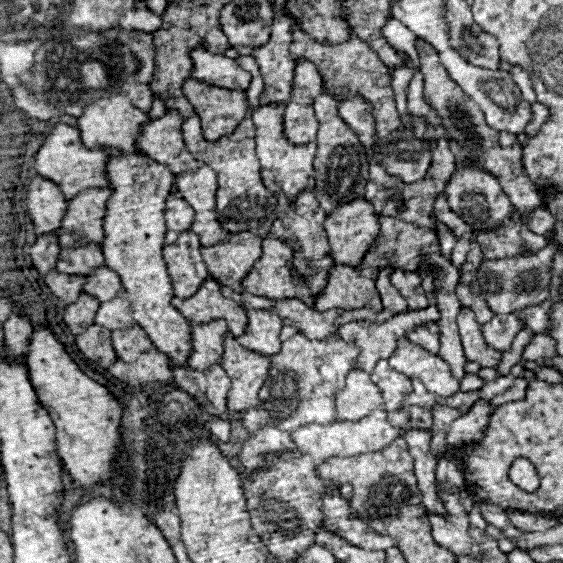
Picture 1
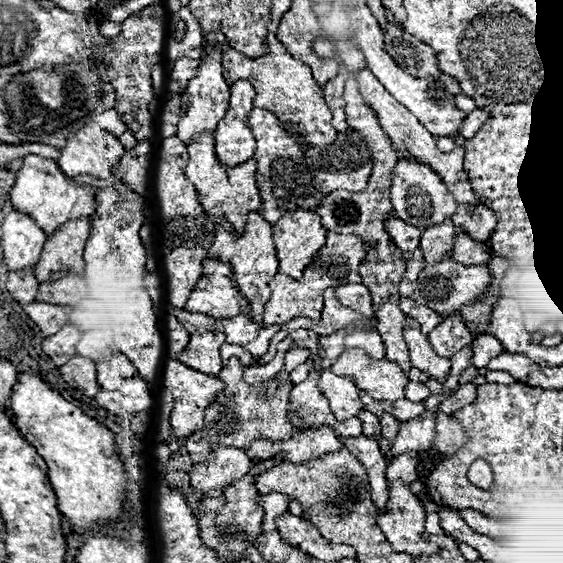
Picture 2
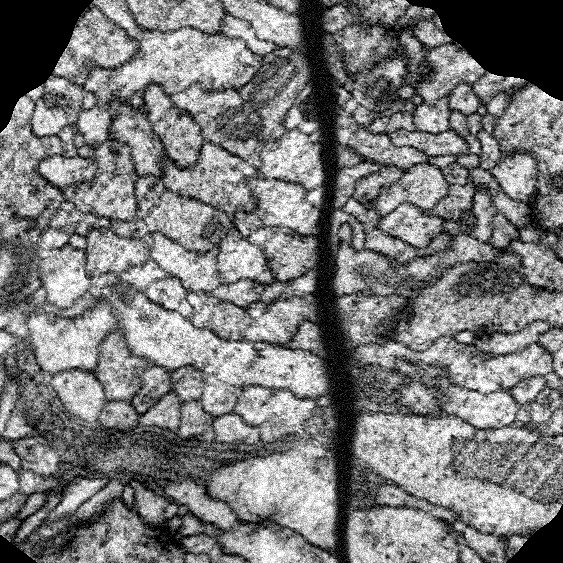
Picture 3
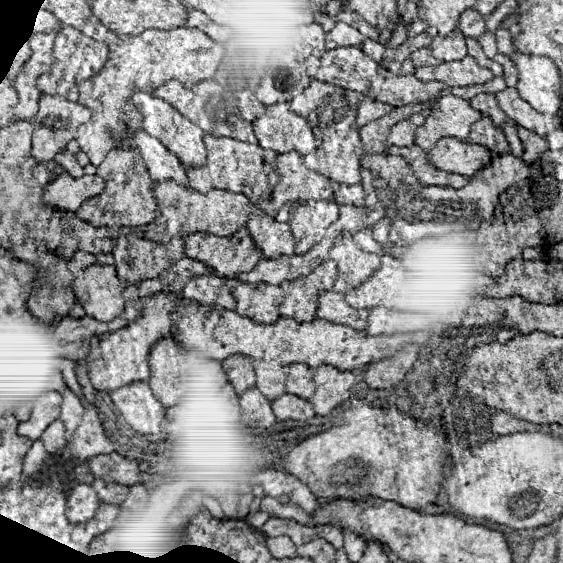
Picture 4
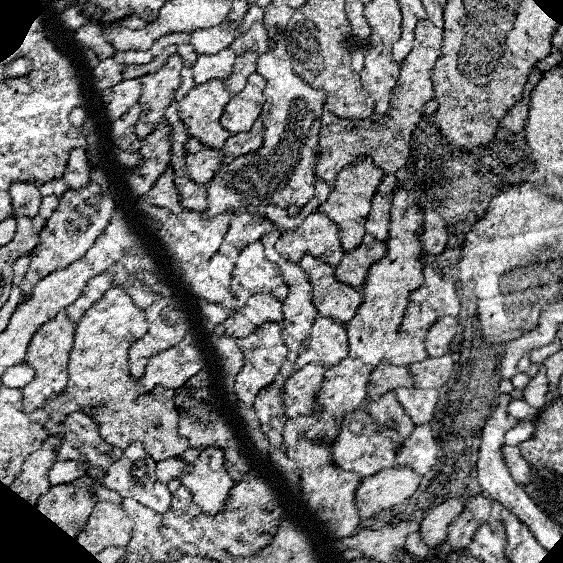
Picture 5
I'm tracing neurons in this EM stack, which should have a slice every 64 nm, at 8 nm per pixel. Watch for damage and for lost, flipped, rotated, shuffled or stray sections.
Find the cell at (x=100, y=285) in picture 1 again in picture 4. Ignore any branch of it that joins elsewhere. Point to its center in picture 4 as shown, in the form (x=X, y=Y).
(x=240, y=369)

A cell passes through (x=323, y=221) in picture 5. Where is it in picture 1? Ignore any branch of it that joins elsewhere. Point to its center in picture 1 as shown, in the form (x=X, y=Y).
(x=261, y=337)

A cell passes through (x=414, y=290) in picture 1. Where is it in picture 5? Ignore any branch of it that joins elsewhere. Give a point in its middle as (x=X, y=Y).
(x=161, y=192)

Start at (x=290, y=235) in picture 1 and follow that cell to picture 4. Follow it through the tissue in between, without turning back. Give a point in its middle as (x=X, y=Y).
(x=296, y=181)

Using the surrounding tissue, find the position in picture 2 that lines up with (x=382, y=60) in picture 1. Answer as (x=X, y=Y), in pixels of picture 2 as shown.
(x=309, y=70)

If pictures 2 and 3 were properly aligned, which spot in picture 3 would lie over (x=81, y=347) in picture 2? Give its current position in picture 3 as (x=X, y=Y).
(x=207, y=411)

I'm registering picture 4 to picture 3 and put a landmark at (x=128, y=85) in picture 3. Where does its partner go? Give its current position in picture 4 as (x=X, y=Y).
(x=112, y=94)

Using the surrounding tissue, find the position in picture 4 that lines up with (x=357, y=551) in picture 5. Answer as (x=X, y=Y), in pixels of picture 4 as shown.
(x=83, y=402)

